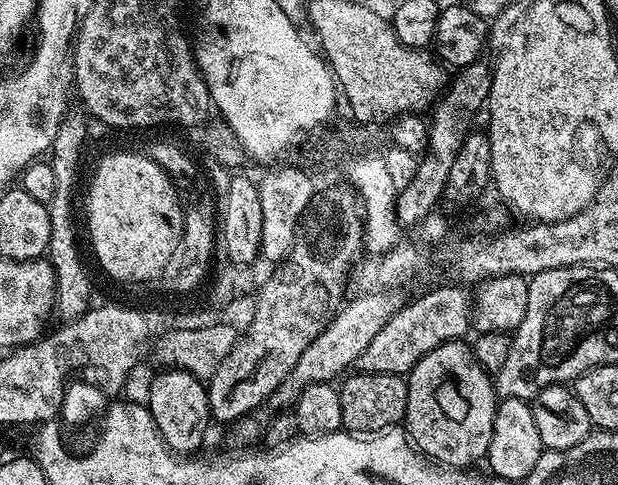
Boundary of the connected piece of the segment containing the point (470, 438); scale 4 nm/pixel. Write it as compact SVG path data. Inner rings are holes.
M462 339L447 340L415 363L406 377L405 417L405 431L424 457L462 469L486 457L499 401L490 373L476 362L474 349L465 343Z

